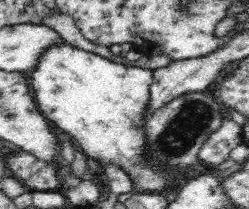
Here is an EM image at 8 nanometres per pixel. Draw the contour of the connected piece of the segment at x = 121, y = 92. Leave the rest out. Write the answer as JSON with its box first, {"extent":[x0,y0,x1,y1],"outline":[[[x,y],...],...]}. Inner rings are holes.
{"extent":[30,42,185,193],"outline":[[[66,42],[49,46],[40,55],[30,74],[34,98],[43,116],[64,130],[70,138],[76,138],[86,156],[102,164],[120,166],[133,183],[132,193],[162,193],[185,181],[181,172],[171,172],[163,164],[151,164],[145,158],[145,110],[150,98],[153,70],[134,63],[116,63],[94,52],[84,51]]]}

